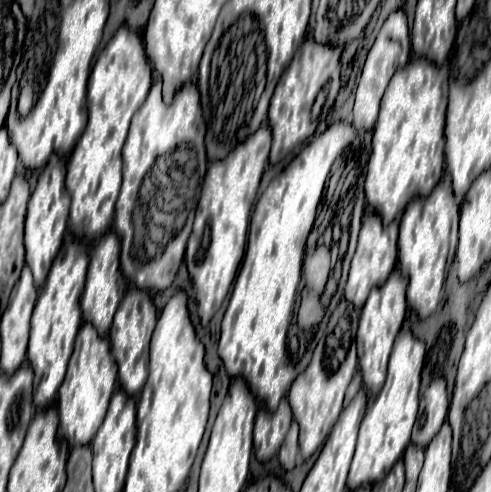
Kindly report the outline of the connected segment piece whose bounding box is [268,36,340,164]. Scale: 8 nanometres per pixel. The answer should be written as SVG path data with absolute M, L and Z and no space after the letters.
M308 36L304 44L298 48L290 66L284 70L270 102L270 112L268 112L272 128L270 164L278 164L288 152L302 146L315 133L318 121L311 117L312 104L318 92L324 88L324 84L328 84L336 74L340 74L340 50L316 44L314 38Z

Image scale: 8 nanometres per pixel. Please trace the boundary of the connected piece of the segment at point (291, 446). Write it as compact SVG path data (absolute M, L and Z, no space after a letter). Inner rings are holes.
M292 422L290 426L290 432L286 436L286 442L278 454L280 458L280 464L286 472L290 472L294 466L296 466L296 454L298 454L298 424Z

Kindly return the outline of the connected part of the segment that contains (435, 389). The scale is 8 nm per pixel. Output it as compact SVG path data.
M432 380L432 384L424 390L424 424L420 426L420 430L416 434L412 434L412 444L426 448L432 442L432 436L436 436L436 432L440 432L446 414L448 414L448 392L446 392L446 380Z

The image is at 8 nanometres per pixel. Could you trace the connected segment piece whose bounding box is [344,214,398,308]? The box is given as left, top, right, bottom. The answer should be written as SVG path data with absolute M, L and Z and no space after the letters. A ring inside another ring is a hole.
M376 214L364 216L360 238L358 238L358 248L356 248L356 254L354 254L354 260L350 266L350 276L348 276L346 294L344 294L344 298L348 302L352 302L356 308L362 308L364 300L368 298L368 292L374 286L380 286L382 274L386 274L386 270L390 272L396 268L396 240L398 240L398 222L384 226L380 216L376 216Z

